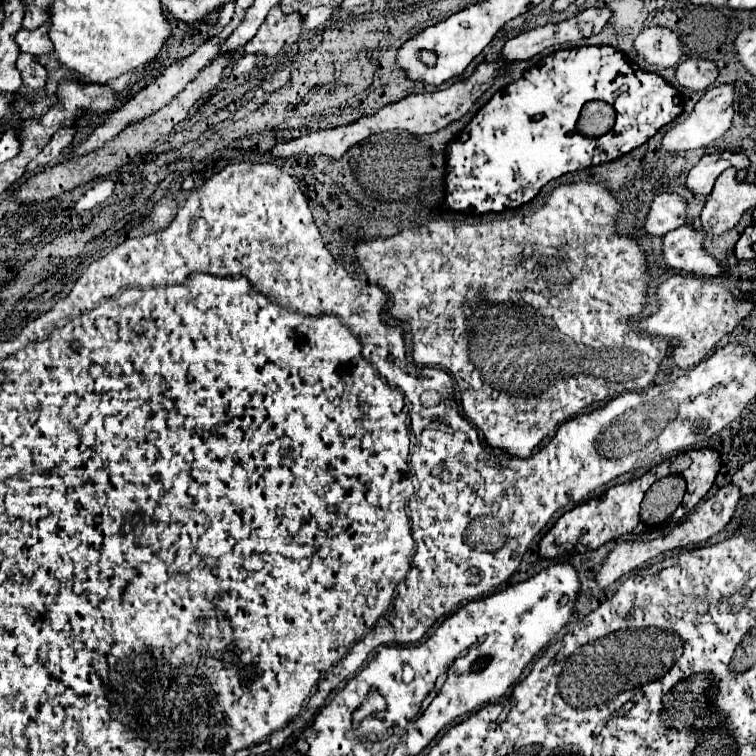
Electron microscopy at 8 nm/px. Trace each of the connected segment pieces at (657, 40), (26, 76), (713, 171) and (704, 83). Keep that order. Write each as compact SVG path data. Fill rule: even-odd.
M646 28L634 42L636 52L644 56L648 62L658 66L676 66L682 58L682 42L676 32L668 28Z
M20 52L16 61L16 67L21 74L24 86L30 86L34 90L42 88L46 82L46 70L38 64L37 59L28 53Z
M722 150L716 154L706 154L688 174L686 186L688 190L692 190L694 194L700 196L708 196L712 192L712 186L716 182L716 178L726 170L734 166L738 170L738 180L744 180L750 168L750 160L740 154L740 152L730 152L730 150Z
M690 58L684 60L676 70L676 82L690 90L706 90L718 78L718 66L712 60Z

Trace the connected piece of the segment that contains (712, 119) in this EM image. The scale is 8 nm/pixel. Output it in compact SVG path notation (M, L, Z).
M722 84L706 90L706 94L698 100L694 112L680 124L668 128L668 132L662 138L662 150L666 152L684 152L684 150L694 150L694 148L704 148L710 142L718 140L730 126L734 118L734 86L732 84Z

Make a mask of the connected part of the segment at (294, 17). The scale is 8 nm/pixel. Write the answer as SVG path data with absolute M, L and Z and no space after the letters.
M272 8L266 16L264 24L260 26L258 34L252 38L252 42L244 48L244 54L264 54L264 56L276 56L286 40L298 38L302 28L302 20L298 14L282 14L280 8Z

